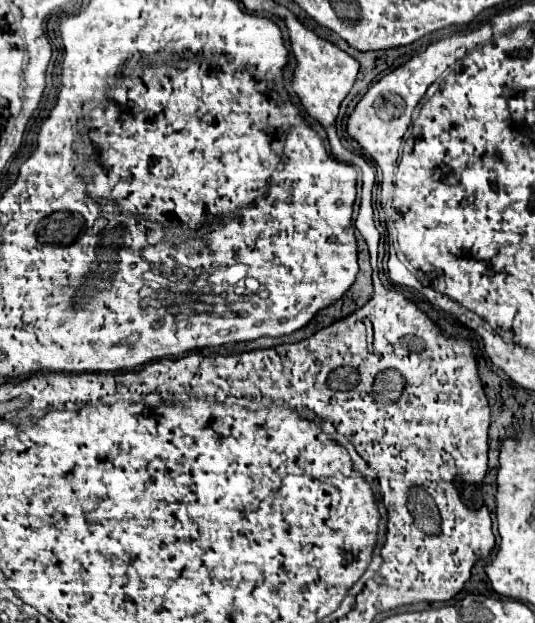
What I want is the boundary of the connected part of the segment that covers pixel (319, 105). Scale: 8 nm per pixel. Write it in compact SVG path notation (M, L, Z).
M285 16L283 22L289 28L291 52L293 52L295 62L297 62L295 72L293 72L293 80L291 80L293 92L297 94L303 110L325 128L332 154L344 156L344 162L350 162L352 158L355 160L352 152L341 146L341 142L339 142L339 136L337 136L337 130L335 130L335 118L337 118L337 112L339 112L339 104L349 94L349 90L353 88L357 70L359 70L359 62L353 56L349 56L347 52L343 52L339 46L335 46L333 42L323 40L315 32L307 30L295 16Z

